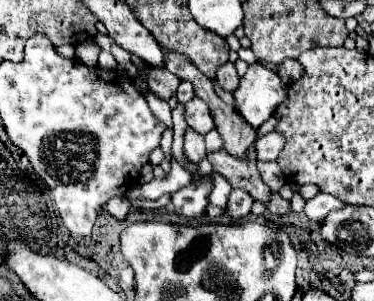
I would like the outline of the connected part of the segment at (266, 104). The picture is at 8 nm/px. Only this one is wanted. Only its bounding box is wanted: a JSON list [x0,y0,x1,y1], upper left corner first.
[232,64,286,130]

